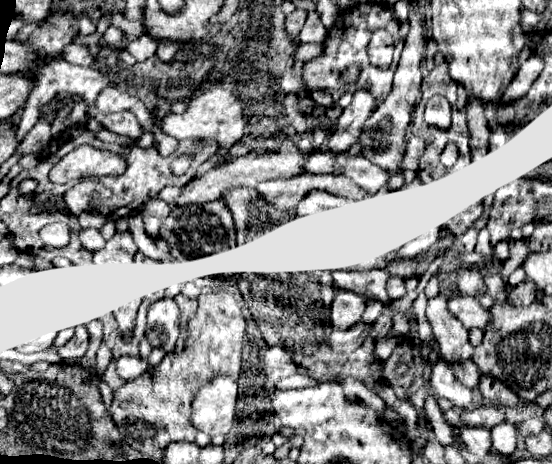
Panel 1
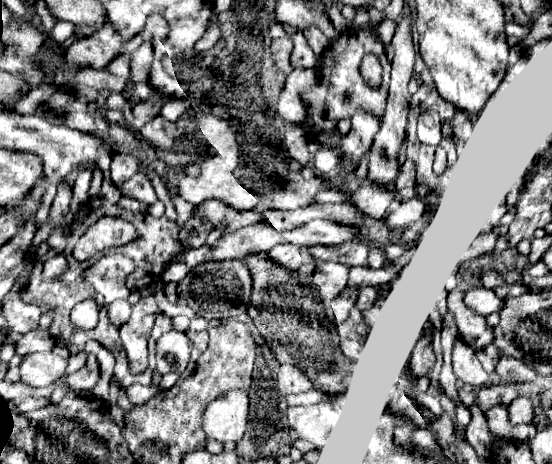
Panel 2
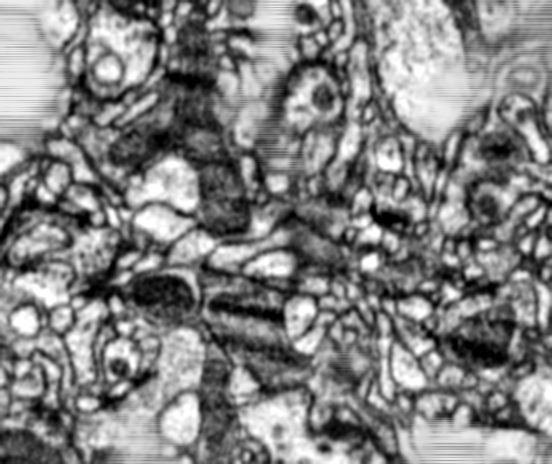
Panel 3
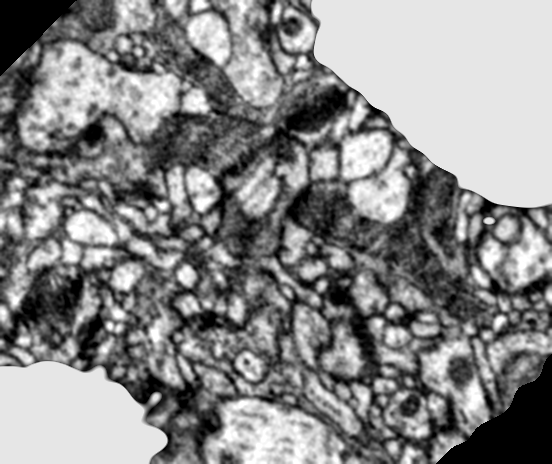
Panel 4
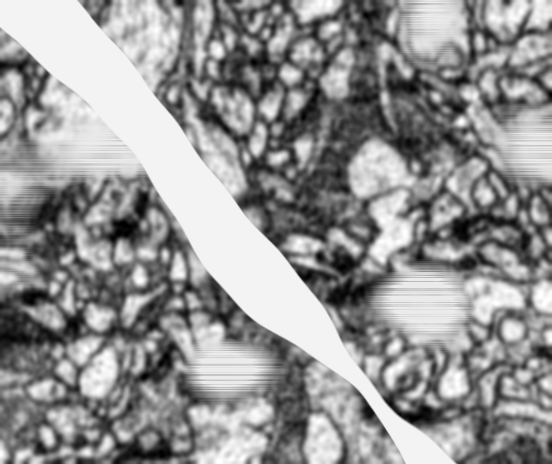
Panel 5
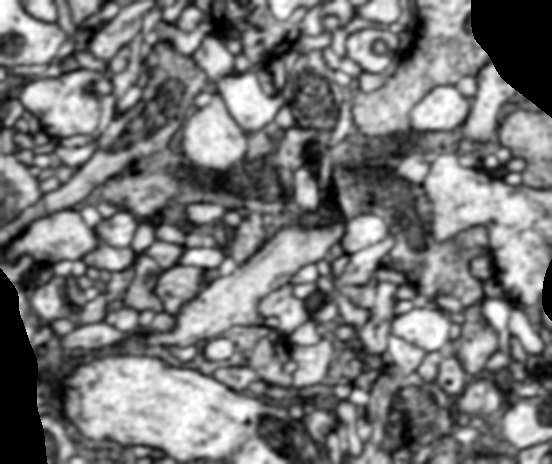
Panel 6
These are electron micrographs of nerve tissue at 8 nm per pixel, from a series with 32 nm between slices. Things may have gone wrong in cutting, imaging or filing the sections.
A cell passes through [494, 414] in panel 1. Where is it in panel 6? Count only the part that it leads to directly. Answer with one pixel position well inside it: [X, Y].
[474, 348]

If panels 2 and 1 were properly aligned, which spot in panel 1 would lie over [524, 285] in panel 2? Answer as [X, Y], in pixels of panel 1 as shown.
[506, 294]

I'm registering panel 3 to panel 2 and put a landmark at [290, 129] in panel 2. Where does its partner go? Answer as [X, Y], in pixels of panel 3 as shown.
[241, 158]

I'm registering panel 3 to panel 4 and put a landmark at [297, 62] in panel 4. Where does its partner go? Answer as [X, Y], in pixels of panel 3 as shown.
[141, 338]

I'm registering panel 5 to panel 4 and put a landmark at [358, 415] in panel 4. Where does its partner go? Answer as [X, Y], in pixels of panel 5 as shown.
[213, 22]

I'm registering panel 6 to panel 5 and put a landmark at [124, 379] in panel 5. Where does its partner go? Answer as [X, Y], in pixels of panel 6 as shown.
[424, 304]

